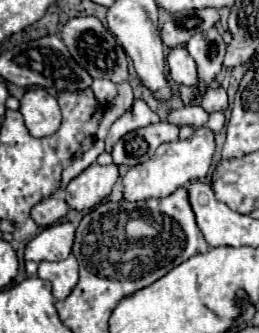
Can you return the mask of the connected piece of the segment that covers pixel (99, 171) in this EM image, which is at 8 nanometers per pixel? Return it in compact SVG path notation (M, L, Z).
M98 163L90 165L66 185L64 195L68 207L76 211L88 211L100 205L110 195L116 179L118 179L118 167L114 163L106 167Z

